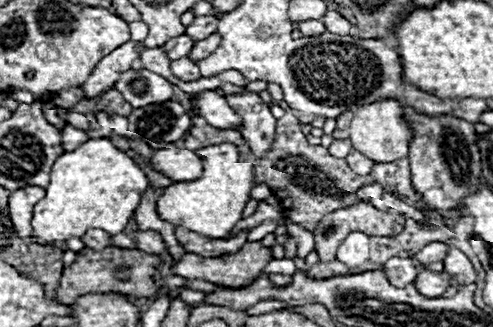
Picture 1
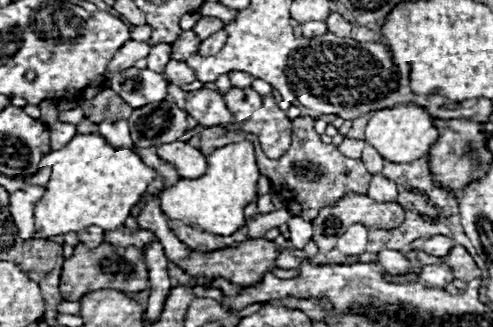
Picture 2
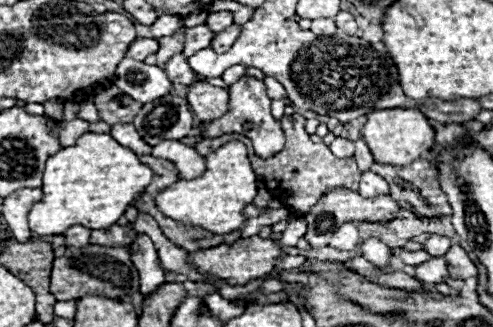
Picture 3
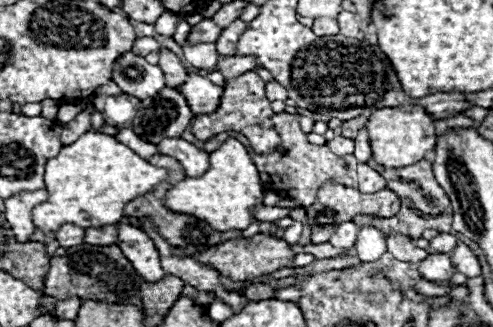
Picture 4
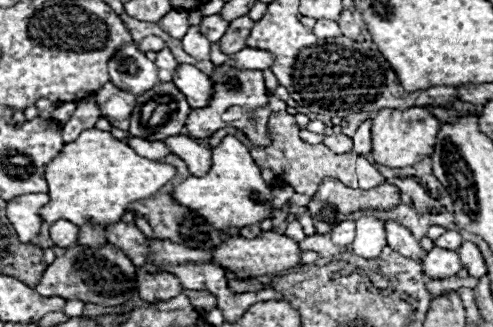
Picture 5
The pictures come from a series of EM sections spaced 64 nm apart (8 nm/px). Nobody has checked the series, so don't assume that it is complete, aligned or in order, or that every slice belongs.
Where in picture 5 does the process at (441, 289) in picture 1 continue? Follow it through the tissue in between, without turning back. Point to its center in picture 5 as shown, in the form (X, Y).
(441, 263)

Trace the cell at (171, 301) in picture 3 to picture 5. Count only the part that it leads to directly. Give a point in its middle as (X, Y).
(158, 287)

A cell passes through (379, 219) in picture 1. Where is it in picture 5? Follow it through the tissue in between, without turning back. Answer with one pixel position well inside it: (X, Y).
(334, 202)

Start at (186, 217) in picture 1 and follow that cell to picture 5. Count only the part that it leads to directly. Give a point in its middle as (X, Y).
(233, 195)

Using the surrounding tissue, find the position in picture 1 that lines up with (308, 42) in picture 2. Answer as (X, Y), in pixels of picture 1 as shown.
(307, 39)

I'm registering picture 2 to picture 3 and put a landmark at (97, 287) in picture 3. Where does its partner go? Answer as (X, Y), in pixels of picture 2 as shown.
(104, 286)

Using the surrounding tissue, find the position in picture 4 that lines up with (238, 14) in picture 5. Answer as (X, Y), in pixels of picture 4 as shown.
(238, 14)

